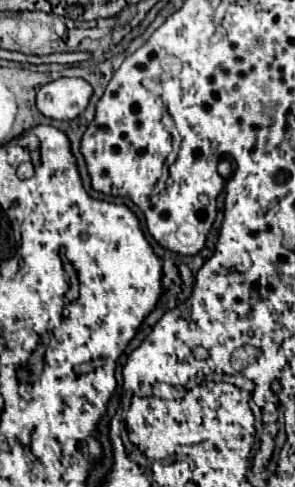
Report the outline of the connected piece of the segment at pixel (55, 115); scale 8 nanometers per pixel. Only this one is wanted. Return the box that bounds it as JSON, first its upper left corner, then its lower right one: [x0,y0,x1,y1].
[37,77,93,119]

